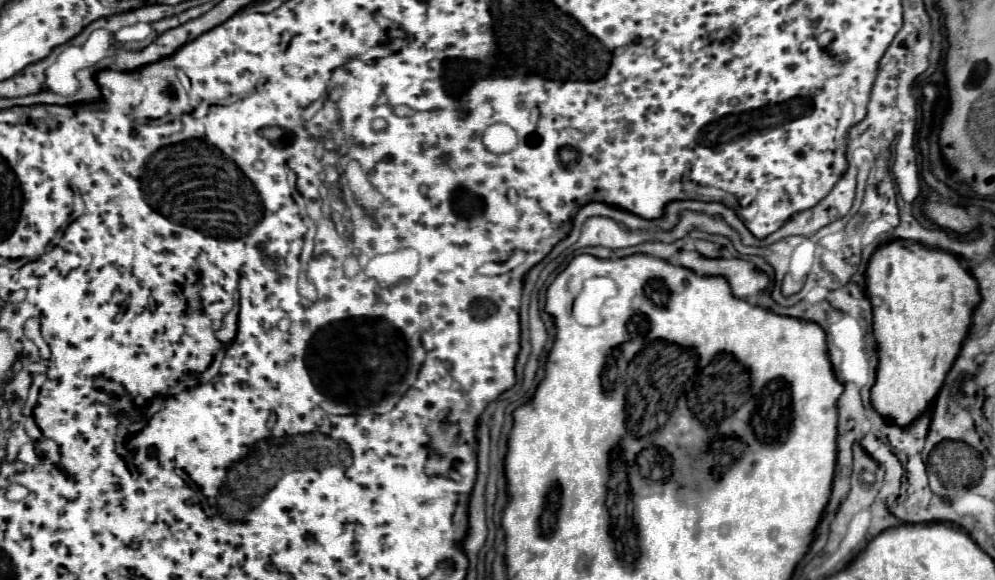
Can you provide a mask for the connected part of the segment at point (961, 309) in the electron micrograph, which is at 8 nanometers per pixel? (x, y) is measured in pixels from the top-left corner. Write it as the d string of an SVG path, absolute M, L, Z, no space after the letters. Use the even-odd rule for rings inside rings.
M893 239L879 245L869 261L865 277L867 295L873 305L873 333L879 349L877 381L871 389L871 403L877 413L889 417L895 425L907 427L929 407L933 397L937 397L969 331L971 315L979 305L979 287L955 253L931 249L907 239Z

